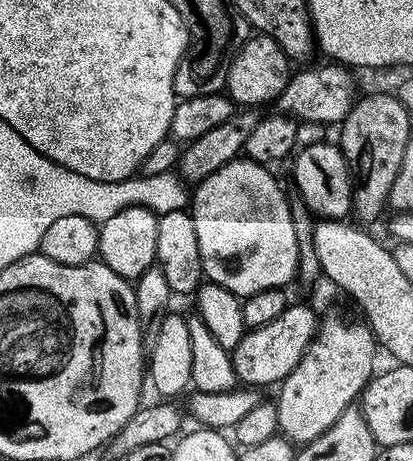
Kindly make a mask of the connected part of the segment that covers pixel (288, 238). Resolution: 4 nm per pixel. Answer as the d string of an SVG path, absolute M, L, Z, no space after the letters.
M247 156L235 158L232 162L227 162L222 168L218 168L218 172L214 172L214 176L202 180L199 186L195 187L194 193L190 198L190 213L194 220L194 233L198 236L198 256L202 256L202 268L204 269L205 279L218 284L222 288L226 288L230 292L234 292L237 298L241 300L248 298L251 294L288 288L288 285L294 282L294 279L297 277L298 242L294 236L292 217L288 214L289 195L287 193L284 194L283 188L276 183L275 176L268 170L271 169L267 165L254 162Z

